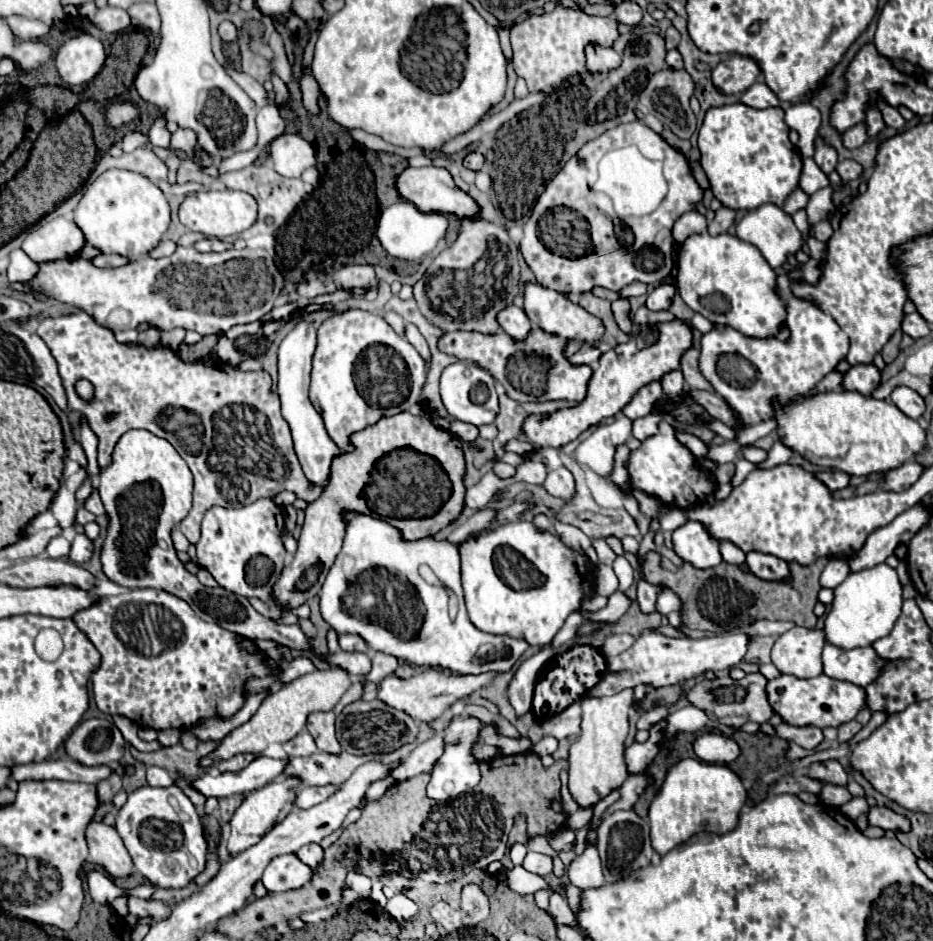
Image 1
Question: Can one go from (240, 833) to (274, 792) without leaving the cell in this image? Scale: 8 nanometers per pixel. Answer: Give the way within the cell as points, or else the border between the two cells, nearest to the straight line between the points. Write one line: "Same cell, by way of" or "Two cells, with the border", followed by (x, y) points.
Same cell, by way of (267, 819)

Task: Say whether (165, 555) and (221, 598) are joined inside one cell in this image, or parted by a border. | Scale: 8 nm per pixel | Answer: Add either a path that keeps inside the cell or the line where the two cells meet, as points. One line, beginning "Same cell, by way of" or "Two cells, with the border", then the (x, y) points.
Same cell, by way of (155, 560), (187, 597)

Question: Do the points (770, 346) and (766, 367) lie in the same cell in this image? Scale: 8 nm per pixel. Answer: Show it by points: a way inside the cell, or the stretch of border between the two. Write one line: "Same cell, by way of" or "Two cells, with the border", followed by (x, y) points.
Same cell, by way of (770, 357)

